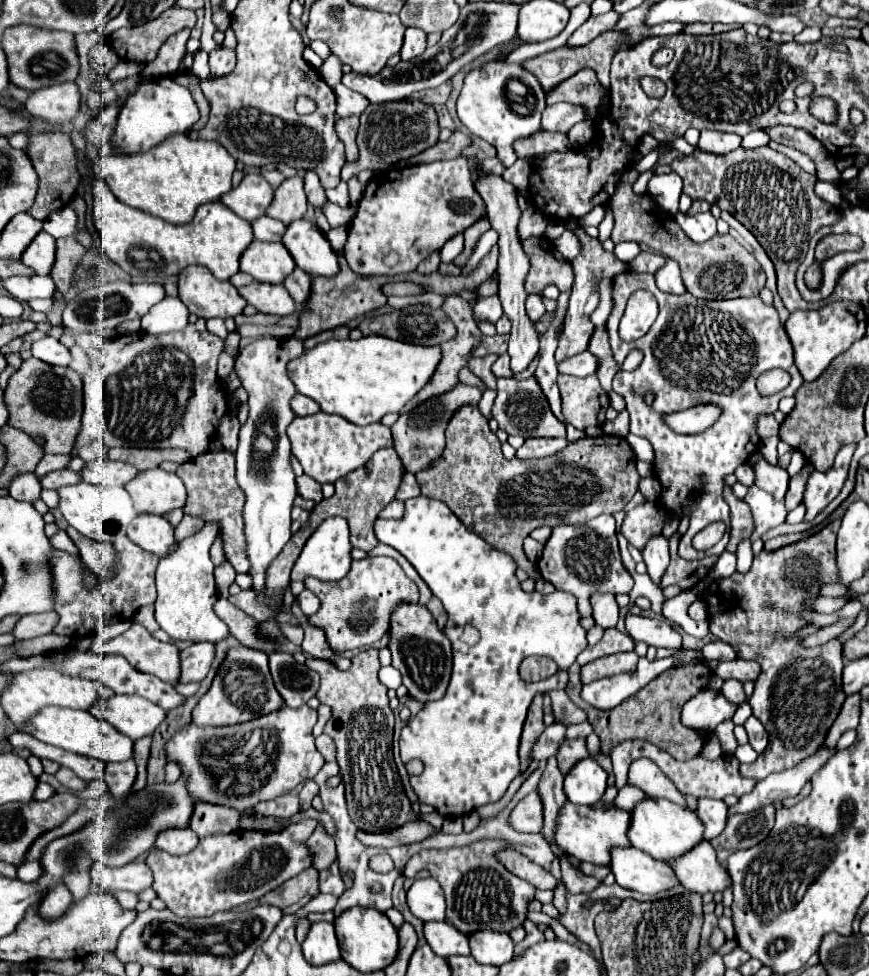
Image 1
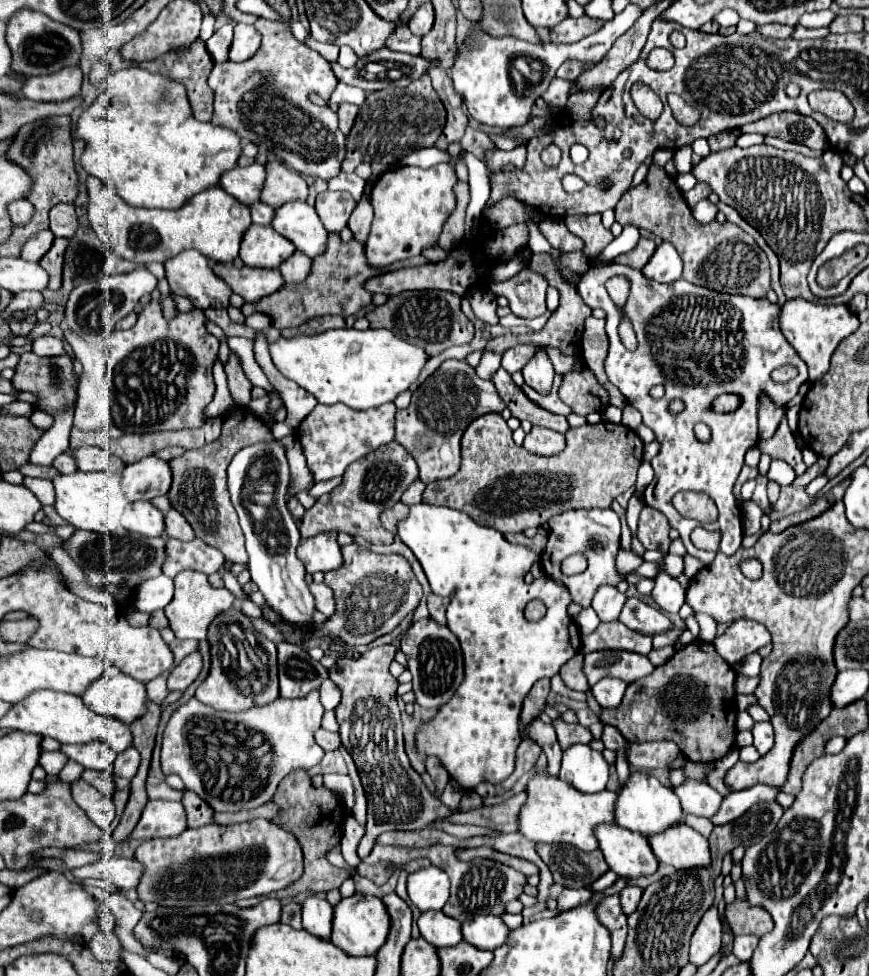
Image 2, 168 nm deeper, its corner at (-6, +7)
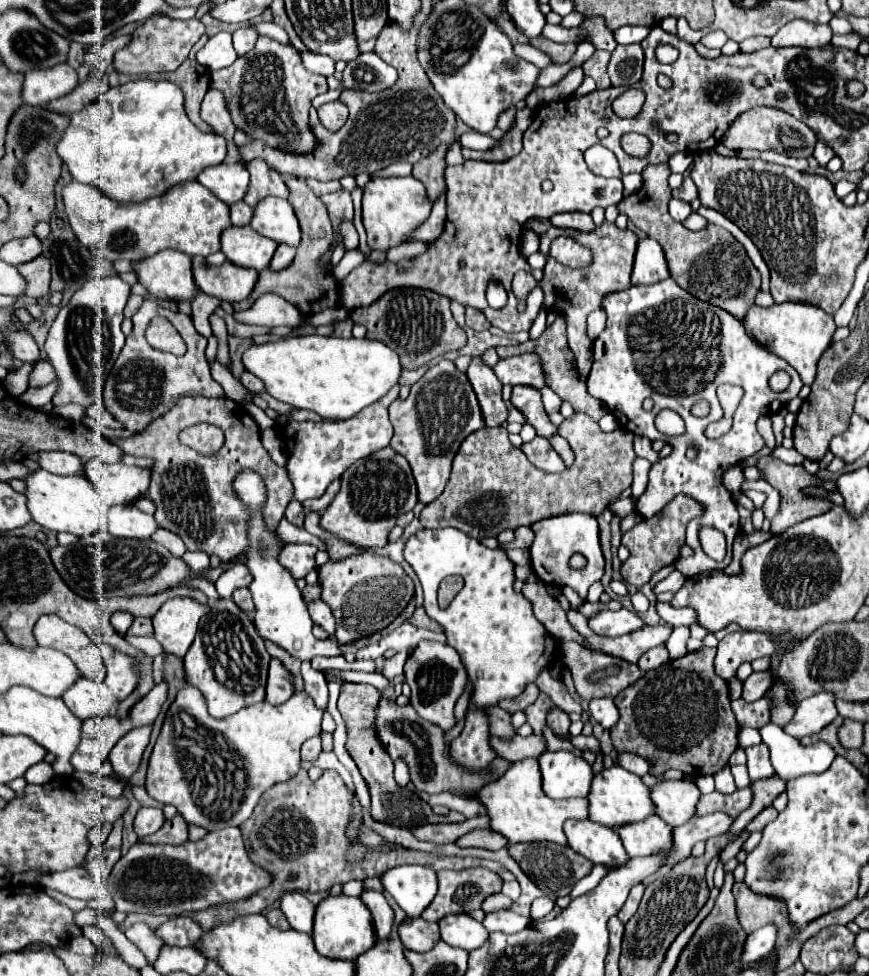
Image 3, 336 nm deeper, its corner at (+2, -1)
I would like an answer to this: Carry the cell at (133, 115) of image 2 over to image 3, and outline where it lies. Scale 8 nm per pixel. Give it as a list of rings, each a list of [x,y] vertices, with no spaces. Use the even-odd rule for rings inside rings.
[[[138,79],[126,85],[110,88],[105,96],[86,105],[80,113],[72,113],[70,125],[66,127],[62,139],[58,141],[58,155],[68,165],[76,181],[94,185],[116,201],[130,203],[162,195],[176,183],[196,179],[204,167],[218,165],[224,161],[228,153],[226,139],[216,133],[202,133],[186,117],[182,91],[174,83]]]

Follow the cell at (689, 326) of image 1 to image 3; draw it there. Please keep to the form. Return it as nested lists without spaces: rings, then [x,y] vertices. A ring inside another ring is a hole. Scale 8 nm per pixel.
[[[672,277],[656,285],[636,285],[626,291],[612,293],[604,299],[602,309],[606,311],[608,321],[606,329],[594,341],[592,369],[586,381],[588,393],[602,401],[626,431],[648,437],[650,441],[662,439],[674,447],[666,459],[652,465],[648,487],[636,501],[636,511],[642,517],[652,517],[680,493],[696,499],[704,507],[704,513],[700,519],[690,521],[686,531],[686,545],[694,551],[694,555],[690,559],[678,559],[674,567],[684,577],[694,577],[698,573],[712,571],[714,567],[724,569],[732,561],[732,541],[740,533],[740,515],[732,495],[722,485],[722,471],[744,461],[748,455],[756,455],[764,447],[764,439],[756,431],[756,419],[760,415],[776,413],[780,407],[784,407],[784,403],[798,395],[804,383],[784,359],[756,345],[756,341],[744,333],[744,325],[740,325],[738,317],[732,317],[730,313],[724,313],[724,309],[716,309],[714,305],[692,297],[678,287]],[[648,309],[658,309],[658,315],[644,315]],[[778,369],[784,369],[792,377],[788,389],[780,395],[768,387],[770,375]],[[722,383],[740,385],[744,389],[744,397],[734,411],[730,431],[710,441],[704,437],[704,429],[708,423],[720,421],[724,417],[720,403],[716,403],[716,387]],[[644,397],[654,399],[652,411],[642,409]],[[700,399],[706,399],[712,407],[710,415],[704,419],[698,419],[690,413],[690,407]],[[664,407],[676,407],[676,413],[684,419],[688,429],[684,435],[666,437],[654,427],[654,417]],[[688,447],[696,447],[694,461],[686,457]],[[702,525],[724,531],[728,553],[722,563],[704,555],[698,541],[698,529]]]

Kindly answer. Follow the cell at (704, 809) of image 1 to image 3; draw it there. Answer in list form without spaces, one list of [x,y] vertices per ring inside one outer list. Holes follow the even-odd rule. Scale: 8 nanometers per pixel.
[[[666,779],[650,787],[650,799],[654,803],[656,815],[664,819],[670,827],[676,827],[692,819],[692,813],[696,811],[696,801],[700,799],[700,791],[690,779]]]

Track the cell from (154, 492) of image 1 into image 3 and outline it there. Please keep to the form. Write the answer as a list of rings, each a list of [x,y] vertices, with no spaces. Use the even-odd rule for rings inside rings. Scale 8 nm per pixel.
[[[100,459],[86,461],[84,475],[108,505],[134,503],[146,495],[150,481],[150,469],[128,467],[124,463],[108,465]]]

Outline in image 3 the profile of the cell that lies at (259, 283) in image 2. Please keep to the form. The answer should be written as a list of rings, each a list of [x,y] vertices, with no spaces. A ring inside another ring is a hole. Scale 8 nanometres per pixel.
[[[192,257],[192,275],[196,287],[212,297],[226,301],[242,301],[256,285],[258,273],[246,267],[238,267],[230,261],[220,267],[212,267],[204,257]]]

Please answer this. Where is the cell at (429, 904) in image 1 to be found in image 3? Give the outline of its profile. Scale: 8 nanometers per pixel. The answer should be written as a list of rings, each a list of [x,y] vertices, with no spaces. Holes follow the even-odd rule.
[[[424,865],[392,867],[380,875],[380,883],[408,917],[420,917],[438,889],[436,873]]]

